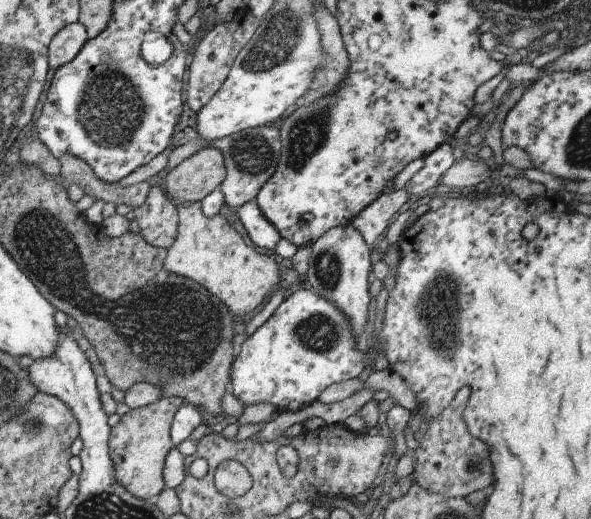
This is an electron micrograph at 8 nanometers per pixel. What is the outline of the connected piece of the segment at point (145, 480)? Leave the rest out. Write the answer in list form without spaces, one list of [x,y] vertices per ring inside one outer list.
[[[161,396],[149,405],[129,409],[120,421],[110,428],[108,450],[117,481],[135,497],[154,501],[163,491],[163,468],[167,454],[174,447],[170,427],[174,415],[185,403],[181,396]]]

